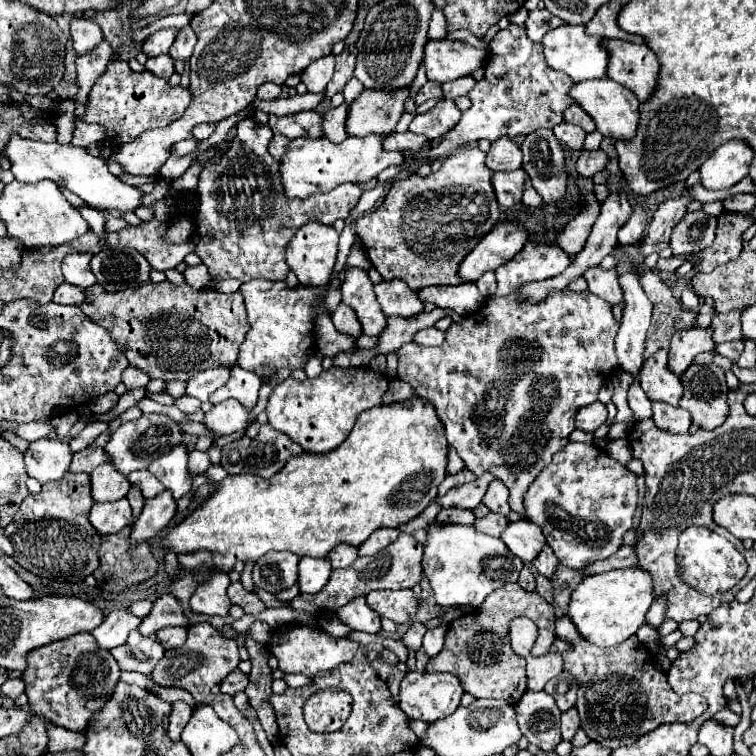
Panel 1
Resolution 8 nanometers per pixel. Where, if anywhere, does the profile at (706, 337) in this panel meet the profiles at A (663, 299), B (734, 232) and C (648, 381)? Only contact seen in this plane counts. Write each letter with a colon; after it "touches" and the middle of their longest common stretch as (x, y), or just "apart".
A: touches (675, 333)
B: apart
C: touches (669, 366)

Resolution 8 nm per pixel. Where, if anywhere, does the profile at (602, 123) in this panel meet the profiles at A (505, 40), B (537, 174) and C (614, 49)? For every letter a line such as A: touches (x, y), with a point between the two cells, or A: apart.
A: touches (570, 94)
B: apart
C: touches (626, 88)

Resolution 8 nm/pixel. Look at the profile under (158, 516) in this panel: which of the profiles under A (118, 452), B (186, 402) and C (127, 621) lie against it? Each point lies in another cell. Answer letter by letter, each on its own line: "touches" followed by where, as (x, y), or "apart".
A: apart
B: apart
C: apart

